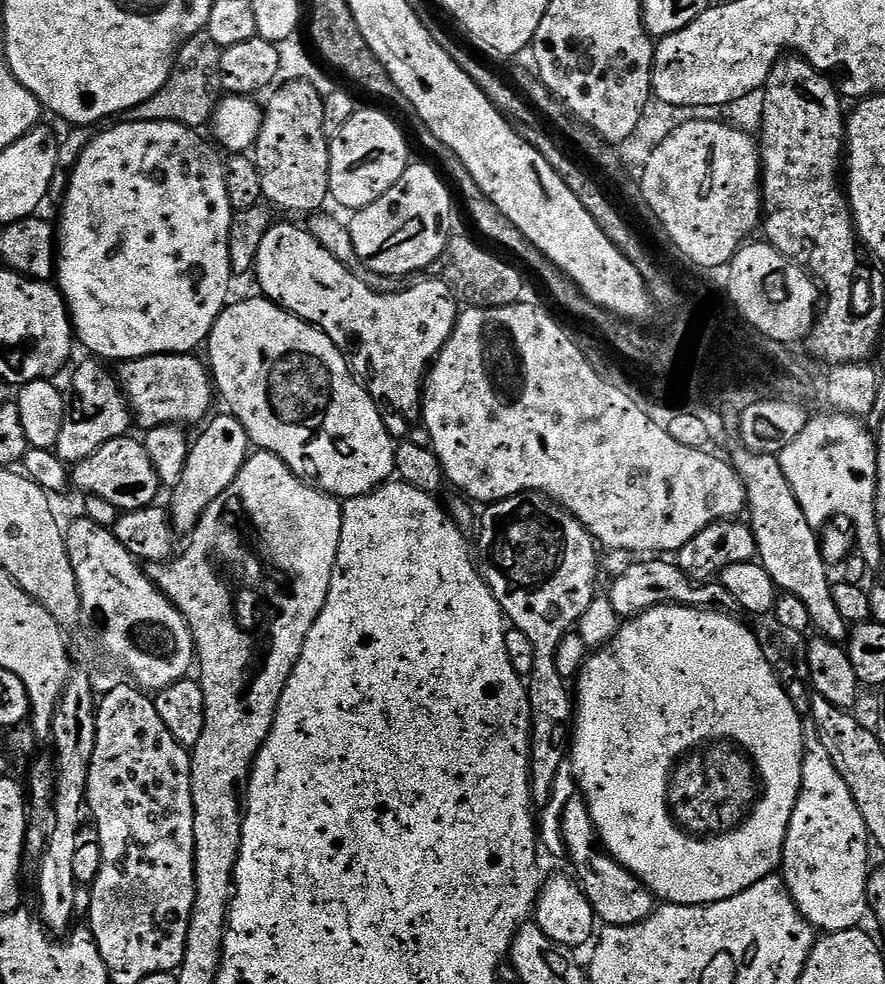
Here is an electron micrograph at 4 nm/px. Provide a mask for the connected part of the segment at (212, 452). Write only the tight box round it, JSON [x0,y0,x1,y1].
[169,412,251,534]

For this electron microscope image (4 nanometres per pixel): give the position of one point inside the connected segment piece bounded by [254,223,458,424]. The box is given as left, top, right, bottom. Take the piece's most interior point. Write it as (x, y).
(390, 338)

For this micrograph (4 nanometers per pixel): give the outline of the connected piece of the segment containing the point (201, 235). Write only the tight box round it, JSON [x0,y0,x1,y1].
[55,120,234,362]

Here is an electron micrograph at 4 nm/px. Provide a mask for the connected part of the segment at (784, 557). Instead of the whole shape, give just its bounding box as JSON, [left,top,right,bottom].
[730,451,850,642]

